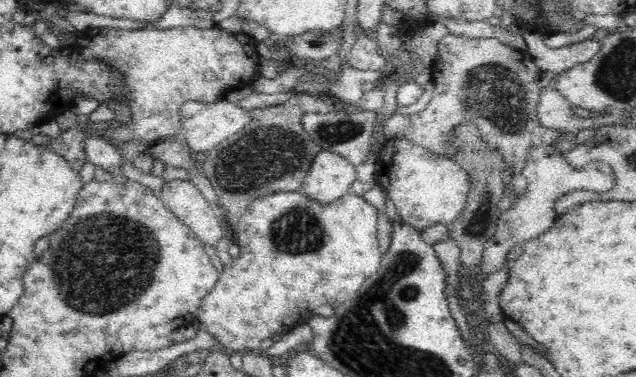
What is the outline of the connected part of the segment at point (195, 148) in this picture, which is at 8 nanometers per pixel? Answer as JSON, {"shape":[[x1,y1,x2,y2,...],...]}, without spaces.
{"shape":[[225,98,218,103,184,102,180,108,180,119,182,125,181,136,186,139,189,149,197,154,215,149,215,146,219,146,231,136,241,132,243,128,248,127,252,116,250,111,241,107,239,103,229,102]]}

